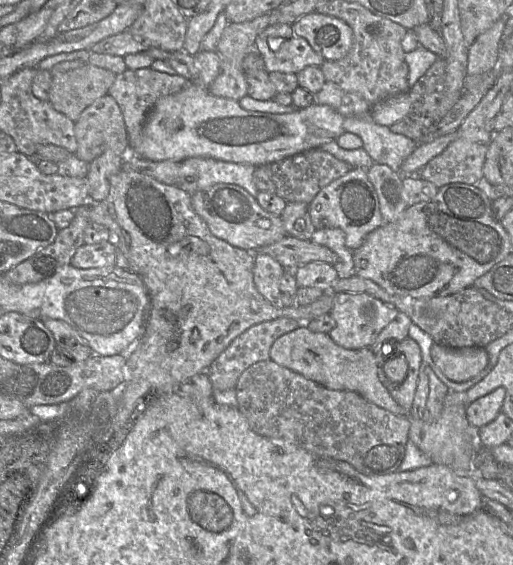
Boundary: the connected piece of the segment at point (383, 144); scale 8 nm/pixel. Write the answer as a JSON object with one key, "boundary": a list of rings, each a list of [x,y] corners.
{"boundary":[[[326,81],[321,91],[314,94],[313,97],[314,103],[328,105],[345,118],[343,122],[344,132],[355,134],[362,139],[362,148],[369,154],[374,163],[387,165],[400,174],[401,165],[416,149],[417,142],[402,134],[392,132],[388,126],[376,123],[369,115],[370,103],[359,94],[344,91],[334,82]]]}

